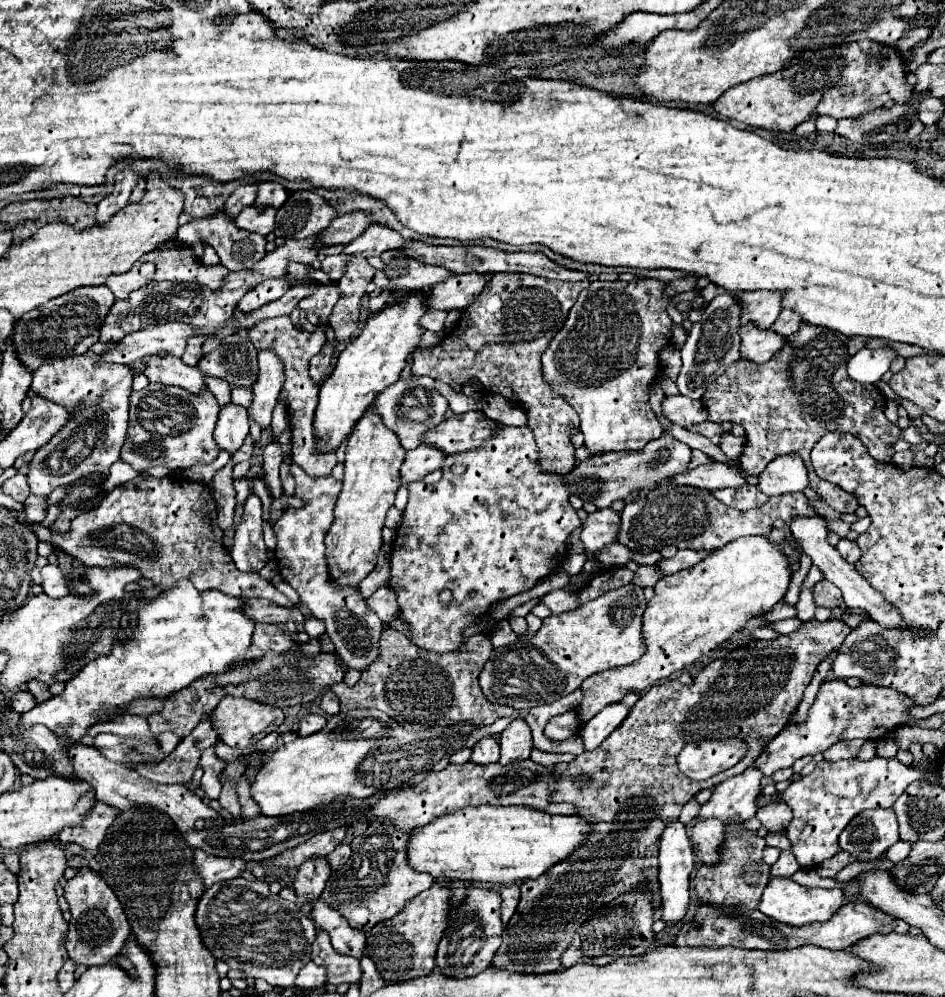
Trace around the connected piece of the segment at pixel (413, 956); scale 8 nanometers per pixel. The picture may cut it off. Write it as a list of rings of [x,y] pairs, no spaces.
[[[434,882],[432,888],[424,890],[424,894],[408,900],[392,920],[378,922],[366,938],[366,954],[374,960],[378,972],[384,980],[412,980],[424,974],[430,974],[436,964],[436,948],[442,938],[442,932],[448,922],[452,888],[448,884]]]

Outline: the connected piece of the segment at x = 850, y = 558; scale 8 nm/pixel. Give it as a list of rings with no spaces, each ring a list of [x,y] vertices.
[[[840,538],[836,550],[840,552],[840,556],[842,556],[846,562],[852,562],[852,564],[854,564],[854,562],[860,558],[860,548],[858,548],[858,544],[852,542],[852,540]]]

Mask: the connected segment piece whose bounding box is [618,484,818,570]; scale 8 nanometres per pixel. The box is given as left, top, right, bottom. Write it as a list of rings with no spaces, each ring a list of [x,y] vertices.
[[[662,484],[658,490],[650,490],[642,502],[626,504],[620,518],[620,536],[618,542],[632,548],[640,554],[650,554],[660,550],[662,546],[674,544],[676,548],[690,548],[690,550],[718,550],[720,546],[750,534],[762,534],[770,540],[782,542],[784,552],[788,552],[792,560],[792,570],[798,570],[798,552],[790,542],[790,522],[800,516],[818,516],[814,508],[808,504],[808,498],[802,492],[772,496],[762,508],[758,510],[734,510],[720,500],[716,500],[708,490],[692,488],[692,486],[676,486],[676,484]]]

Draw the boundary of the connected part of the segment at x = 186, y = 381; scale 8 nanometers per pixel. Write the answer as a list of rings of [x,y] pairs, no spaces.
[[[166,354],[166,356],[144,356],[144,370],[150,382],[174,384],[182,386],[184,390],[196,394],[202,390],[202,374],[196,366],[186,366],[180,358]]]

